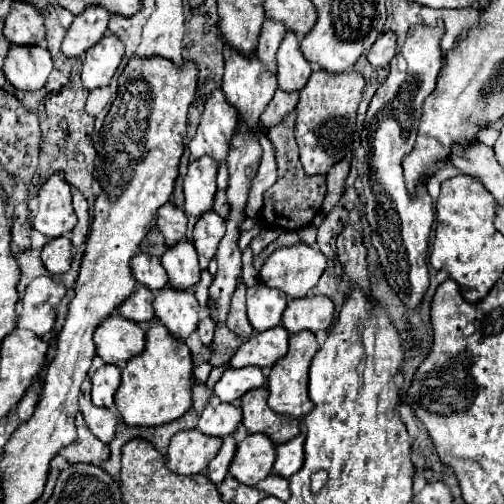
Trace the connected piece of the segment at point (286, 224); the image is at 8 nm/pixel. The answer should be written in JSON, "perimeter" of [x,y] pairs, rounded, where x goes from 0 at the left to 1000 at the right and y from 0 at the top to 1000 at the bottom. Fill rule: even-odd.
{"perimeter":[[[573,224],[573,232],[562,236],[550,252],[534,252],[530,272],[542,280],[550,300],[550,335],[554,355],[550,363],[530,375],[526,383],[526,407],[518,415],[518,435],[534,450],[558,450],[569,458],[589,458],[617,442],[625,423],[633,419],[641,391],[645,391],[645,351],[641,347],[605,347],[597,319],[593,319],[593,292],[581,272],[581,248],[585,248],[585,224]]]}

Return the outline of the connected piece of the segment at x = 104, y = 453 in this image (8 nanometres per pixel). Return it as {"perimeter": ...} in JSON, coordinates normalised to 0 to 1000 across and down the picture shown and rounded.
{"perimeter":[[[153,823],[153,871],[125,887],[117,895],[121,907],[129,907],[137,919],[185,919],[196,923],[208,911],[216,911],[216,887],[208,879],[200,879],[181,855],[177,847],[169,847],[165,823]]]}

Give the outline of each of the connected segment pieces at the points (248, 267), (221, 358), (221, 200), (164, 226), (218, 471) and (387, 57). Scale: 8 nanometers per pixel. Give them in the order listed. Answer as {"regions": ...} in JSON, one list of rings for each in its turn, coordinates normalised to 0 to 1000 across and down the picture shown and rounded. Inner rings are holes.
{"regions":[[[[494,494],[482,498],[482,562],[486,569],[502,569],[514,558],[510,538],[502,534],[502,506]]],[[[431,645],[427,653],[427,673],[423,673],[423,708],[419,708],[419,724],[423,728],[438,728],[446,716],[454,716],[454,708],[462,708],[462,700],[470,696],[470,669],[446,649],[446,645]]],[[[431,379],[431,387],[427,387],[427,407],[423,407],[423,419],[427,419],[431,427],[438,427],[442,435],[450,431],[450,423],[454,423],[454,407],[450,407],[450,395],[446,395],[446,383],[442,383],[442,379]]],[[[339,399],[327,403],[315,419],[315,435],[312,435],[312,450],[327,470],[331,486],[343,486],[359,474],[367,474],[367,454],[371,454],[371,427],[347,411]]],[[[462,863],[442,867],[442,887],[438,887],[435,899],[419,911],[415,931],[411,931],[411,942],[415,942],[415,950],[419,950],[427,962],[435,962],[435,958],[450,946],[450,938],[454,938],[454,919],[458,919],[458,911],[462,911],[466,883],[470,883],[470,879],[466,879]]],[[[768,62],[760,65],[744,89],[736,93],[736,101],[728,105],[728,117],[740,133],[760,133],[768,129],[776,117],[784,113],[784,65]]]]}

